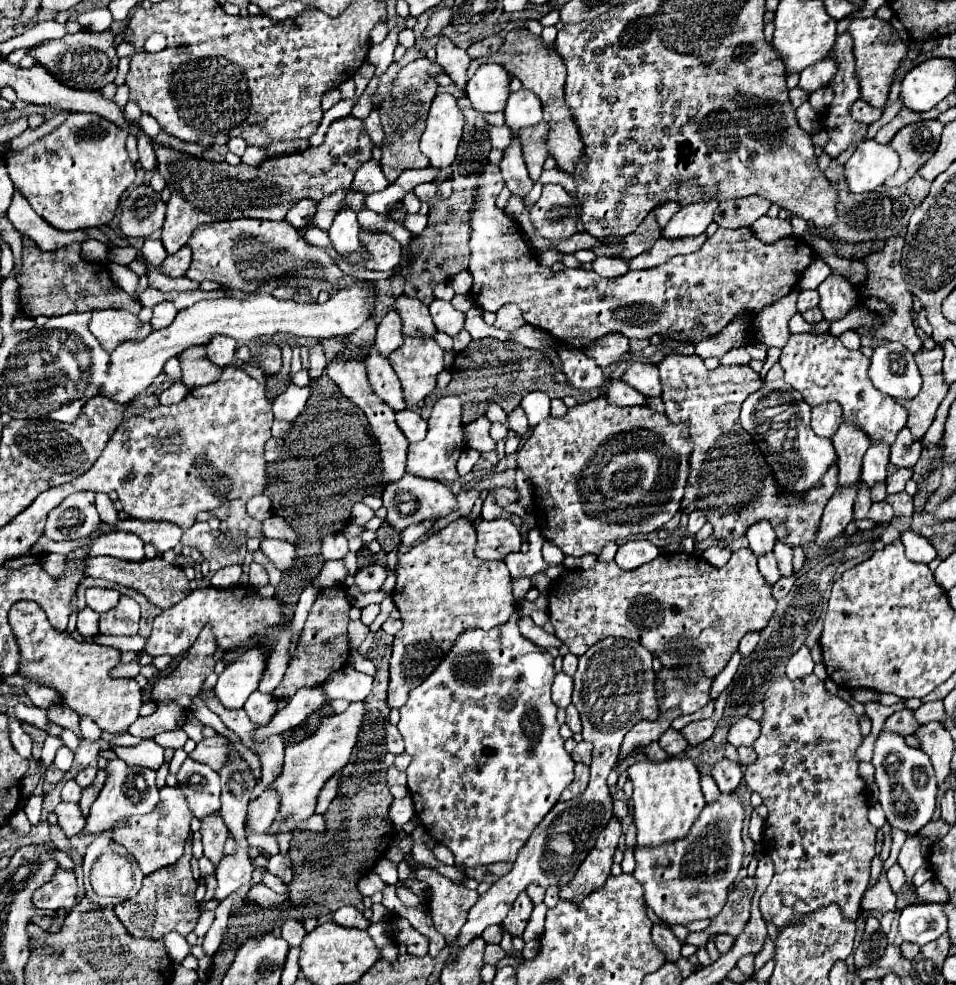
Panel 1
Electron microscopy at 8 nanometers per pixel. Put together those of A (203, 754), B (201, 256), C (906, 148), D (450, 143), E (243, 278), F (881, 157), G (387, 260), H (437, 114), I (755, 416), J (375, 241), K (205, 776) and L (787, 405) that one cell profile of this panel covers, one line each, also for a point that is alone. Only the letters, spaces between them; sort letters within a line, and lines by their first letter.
A
B E
C
D H
F
G J
I L
K

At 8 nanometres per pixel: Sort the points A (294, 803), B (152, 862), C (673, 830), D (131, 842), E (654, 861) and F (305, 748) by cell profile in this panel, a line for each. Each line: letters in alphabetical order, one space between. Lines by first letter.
A F
B D
C
E

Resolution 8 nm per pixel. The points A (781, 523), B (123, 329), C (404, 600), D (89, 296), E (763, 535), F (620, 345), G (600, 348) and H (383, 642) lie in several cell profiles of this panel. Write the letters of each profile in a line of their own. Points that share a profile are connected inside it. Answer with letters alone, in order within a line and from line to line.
A
B
C
D
E
F G
H

